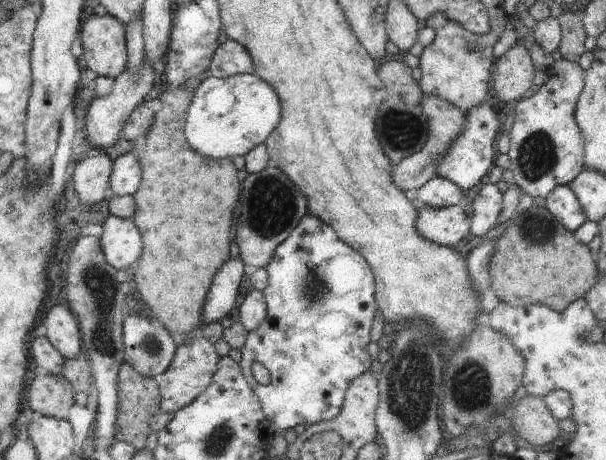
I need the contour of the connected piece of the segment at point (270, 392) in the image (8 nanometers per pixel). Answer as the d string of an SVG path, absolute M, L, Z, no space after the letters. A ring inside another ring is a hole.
M306 214L300 224L294 228L288 239L281 242L277 249L274 251L272 260L266 265L268 273L268 284L263 290L265 303L267 306L266 318L262 321L262 324L253 331L248 332L245 343L241 350L241 360L239 365L241 366L242 374L246 379L246 382L253 388L253 391L257 394L264 414L269 422L269 430L273 436L276 431L284 431L298 426L298 424L318 424L318 422L324 422L332 420L340 414L346 389L352 384L354 379L368 371L371 364L370 355L366 349L368 343L371 341L371 328L374 322L374 315L378 309L375 299L375 280L370 266L366 264L366 260L354 252L352 248L348 248L346 244L342 244L342 240L334 234L334 230L328 226L328 224L322 224L322 220L318 220L316 216L312 214ZM254 362L260 362L266 370L270 373L271 383L268 385L261 385L256 381L254 375L252 375L252 364Z

